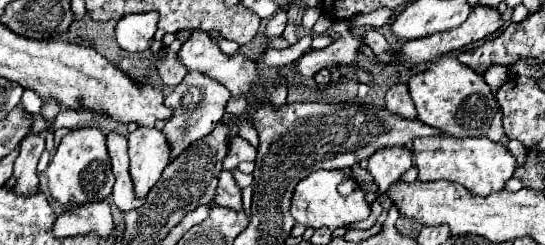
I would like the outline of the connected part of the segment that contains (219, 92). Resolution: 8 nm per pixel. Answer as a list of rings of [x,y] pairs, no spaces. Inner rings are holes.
[[[188,72],[184,76],[184,80],[164,100],[164,104],[172,106],[176,112],[176,116],[172,116],[172,120],[162,130],[168,136],[168,142],[172,144],[172,160],[184,148],[188,148],[190,142],[204,138],[208,132],[212,132],[212,128],[222,120],[222,114],[224,114],[228,100],[230,100],[228,88],[224,88],[220,82],[212,80],[210,76],[204,76],[200,72]]]

